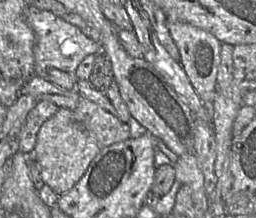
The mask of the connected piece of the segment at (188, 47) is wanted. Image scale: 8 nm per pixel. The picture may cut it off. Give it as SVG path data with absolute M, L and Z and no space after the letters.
M167 19L167 27L179 51L179 63L201 100L212 109L216 93L222 43L211 33L191 24Z

